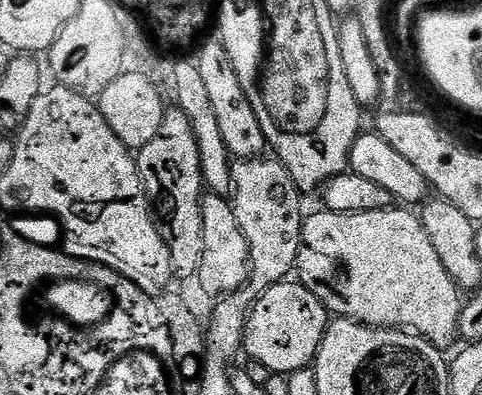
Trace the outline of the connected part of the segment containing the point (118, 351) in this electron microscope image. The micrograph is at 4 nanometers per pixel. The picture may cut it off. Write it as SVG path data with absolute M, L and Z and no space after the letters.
M131 280L124 282L124 286L120 288L120 294L114 295L112 300L113 304L109 316L101 324L95 324L92 327L92 338L96 338L96 340L90 342L90 354L86 354L86 356L90 356L90 364L94 364L94 368L98 368L98 372L102 372L102 368L109 371L111 365L123 356L130 352L145 350L155 355L163 365L173 365L175 354L173 353L171 331L168 330L159 301L151 293L140 290L140 286L136 286L136 282Z

